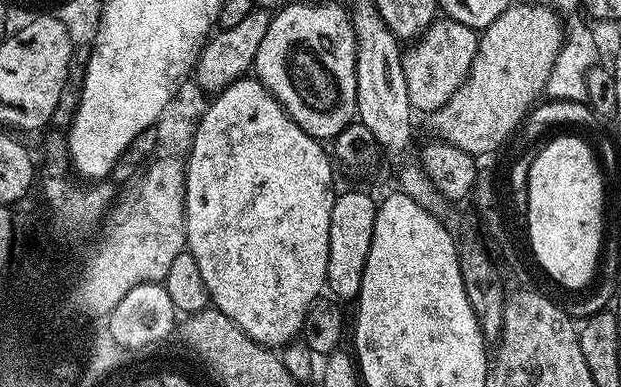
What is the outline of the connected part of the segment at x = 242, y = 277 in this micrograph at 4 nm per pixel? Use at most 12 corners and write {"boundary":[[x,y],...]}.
{"boundary":[[262,81],[202,110],[186,248],[282,347],[327,284],[332,158]]}

